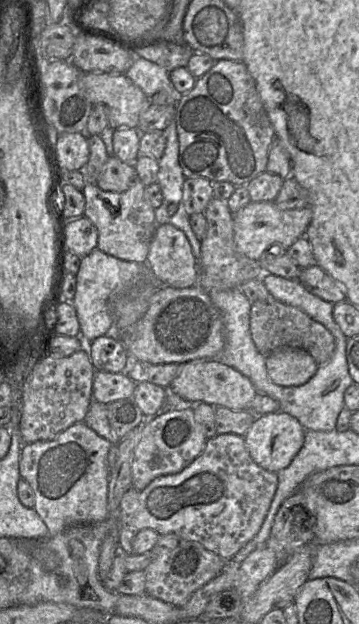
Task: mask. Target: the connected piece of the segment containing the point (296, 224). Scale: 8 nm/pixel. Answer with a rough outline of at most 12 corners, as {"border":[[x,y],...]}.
{"border":[[250,202],[233,214],[238,250],[254,261],[286,254],[310,207]]}

